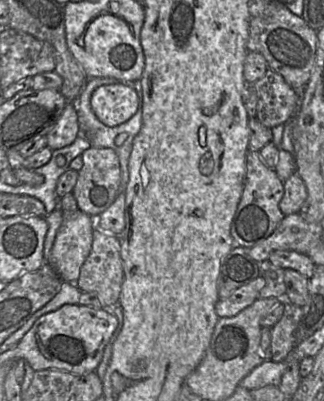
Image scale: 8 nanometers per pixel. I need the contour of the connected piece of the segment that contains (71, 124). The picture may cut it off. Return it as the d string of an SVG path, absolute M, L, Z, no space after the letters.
M67 102L59 119L47 134L47 144L52 150L66 147L80 135L76 102Z

